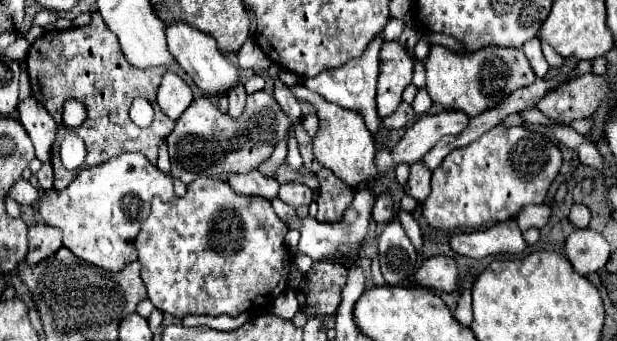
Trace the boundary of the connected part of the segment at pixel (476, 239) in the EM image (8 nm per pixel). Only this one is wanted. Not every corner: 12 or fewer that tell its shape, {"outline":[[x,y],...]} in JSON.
{"outline":[[515,220],[449,236],[459,256],[523,254]]}

